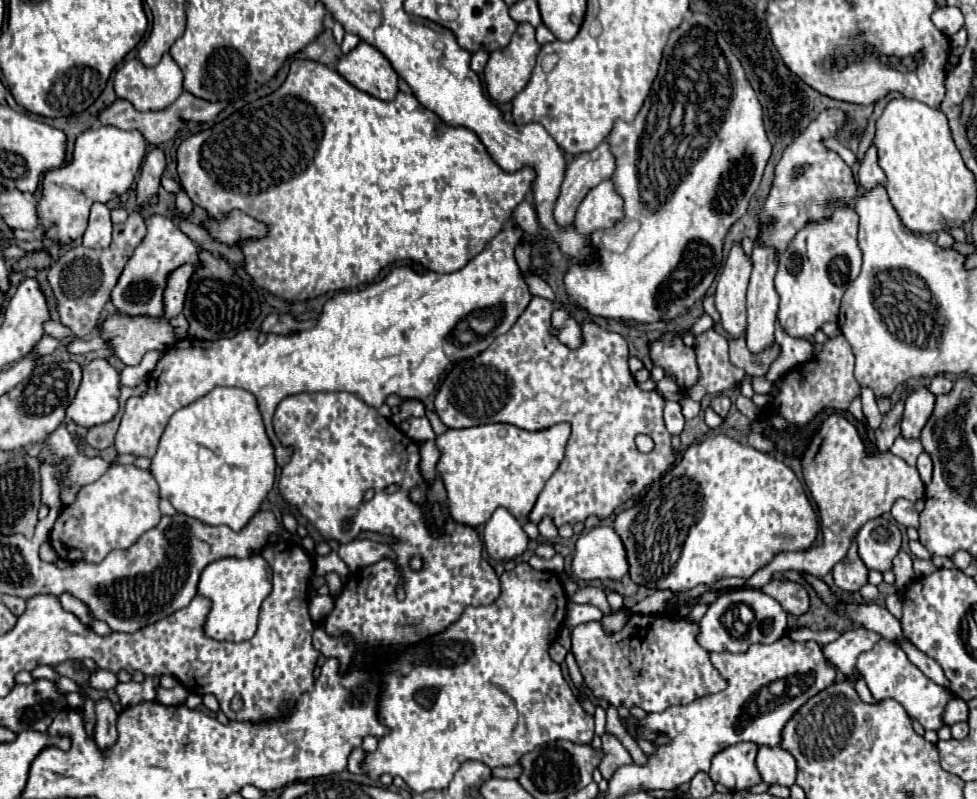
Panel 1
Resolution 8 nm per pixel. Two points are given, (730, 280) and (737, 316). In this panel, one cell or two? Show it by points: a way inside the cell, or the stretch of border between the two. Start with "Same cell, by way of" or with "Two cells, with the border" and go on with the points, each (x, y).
Same cell, by way of (731, 298)

